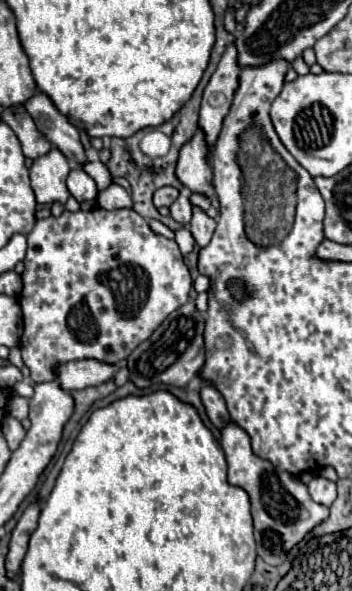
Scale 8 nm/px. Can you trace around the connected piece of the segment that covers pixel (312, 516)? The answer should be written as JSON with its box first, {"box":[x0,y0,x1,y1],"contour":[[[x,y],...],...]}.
{"box":[220,422,330,566],"contour":[[[228,422],[222,428],[220,446],[226,454],[228,462],[228,482],[240,486],[248,492],[252,504],[252,518],[254,518],[254,540],[258,556],[270,564],[280,566],[288,552],[308,534],[314,526],[328,520],[330,510],[322,504],[316,504],[310,494],[308,486],[300,482],[300,478],[288,474],[286,470],[276,468],[272,462],[258,458],[250,448],[250,436],[234,422]]]}

